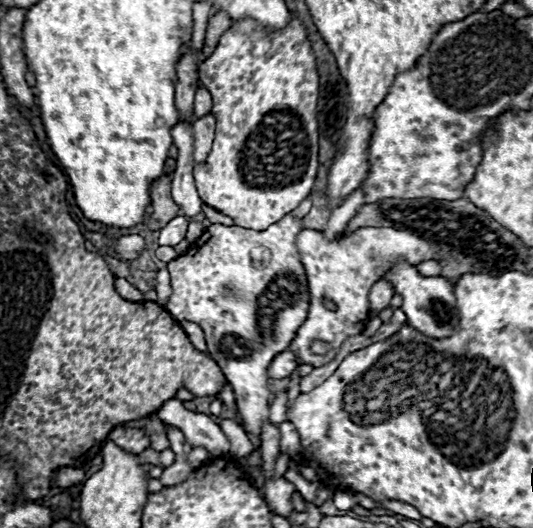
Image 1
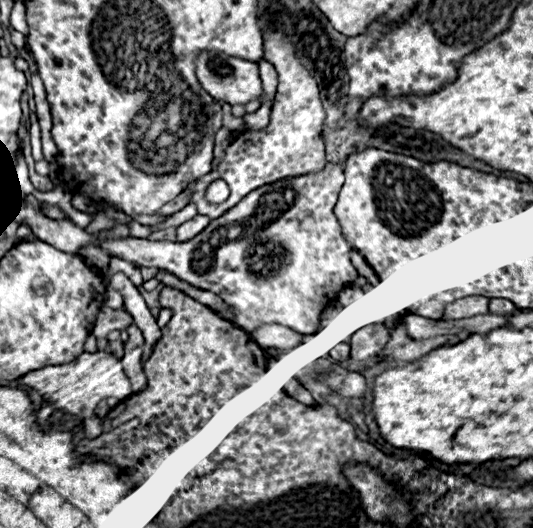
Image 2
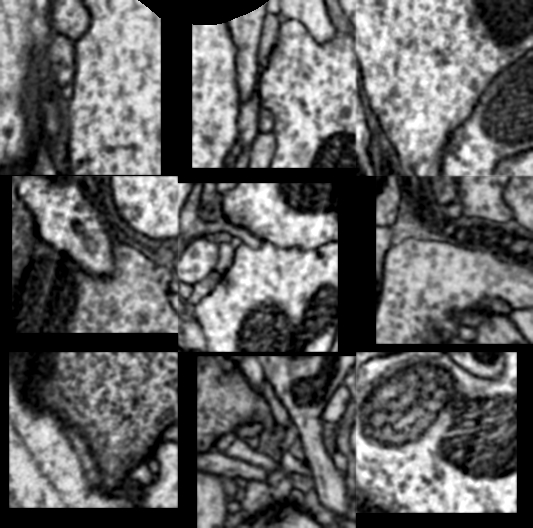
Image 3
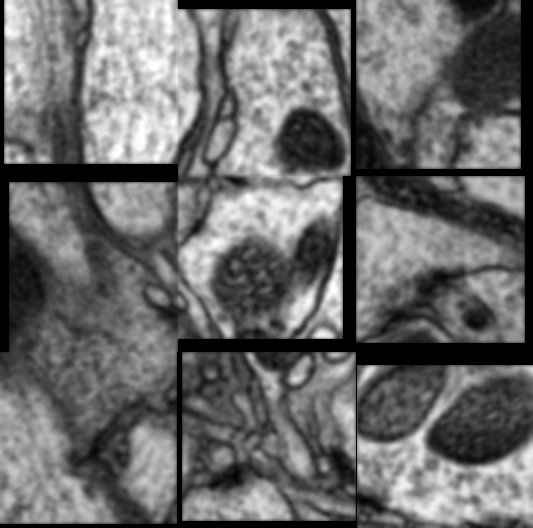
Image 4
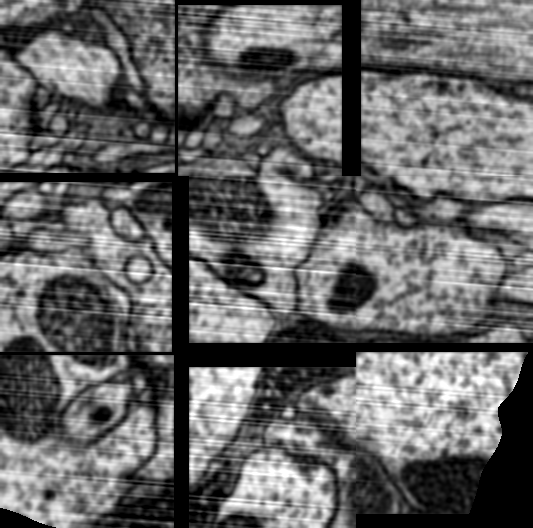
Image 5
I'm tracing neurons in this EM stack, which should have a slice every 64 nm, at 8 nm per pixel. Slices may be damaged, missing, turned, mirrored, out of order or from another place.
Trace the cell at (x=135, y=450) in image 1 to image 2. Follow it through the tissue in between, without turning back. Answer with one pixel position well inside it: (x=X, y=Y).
(x=131, y=365)

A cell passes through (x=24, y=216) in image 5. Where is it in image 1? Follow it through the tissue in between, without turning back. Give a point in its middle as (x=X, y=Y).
(x=245, y=278)

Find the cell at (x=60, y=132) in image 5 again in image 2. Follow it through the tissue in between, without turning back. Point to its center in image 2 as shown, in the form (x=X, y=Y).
(x=106, y=320)

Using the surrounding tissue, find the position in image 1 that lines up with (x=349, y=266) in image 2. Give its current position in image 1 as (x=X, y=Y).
(x=218, y=225)

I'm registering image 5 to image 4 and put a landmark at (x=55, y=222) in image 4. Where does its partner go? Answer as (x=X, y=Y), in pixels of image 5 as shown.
(x=323, y=30)

